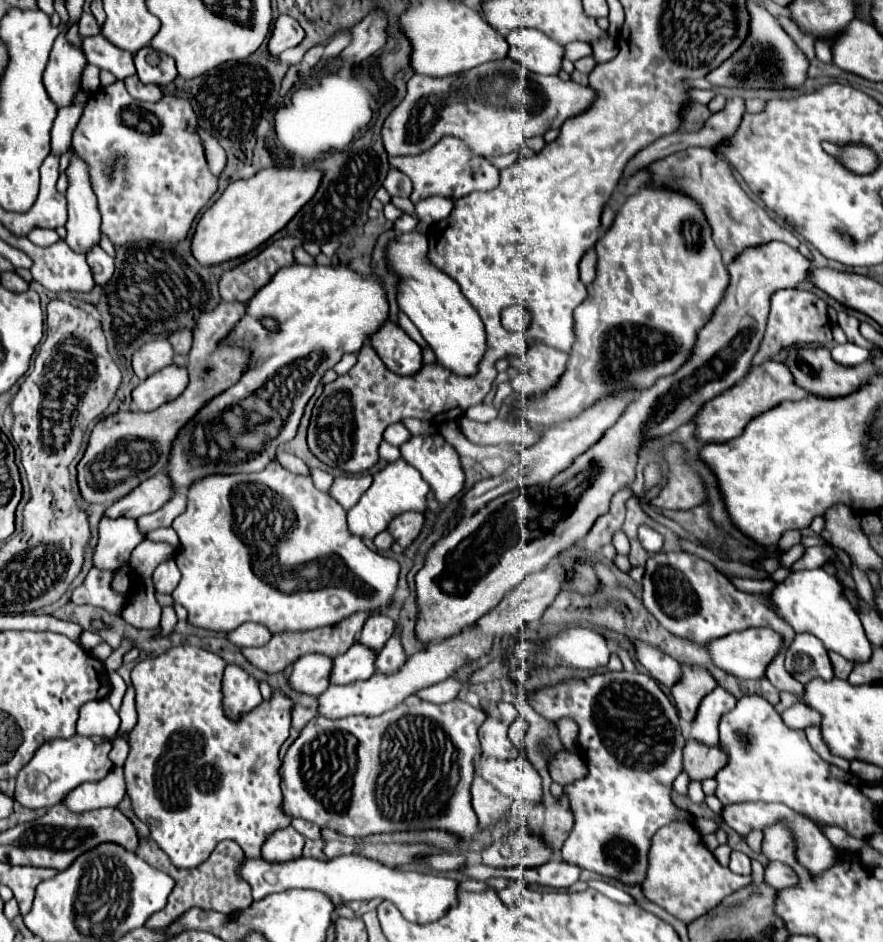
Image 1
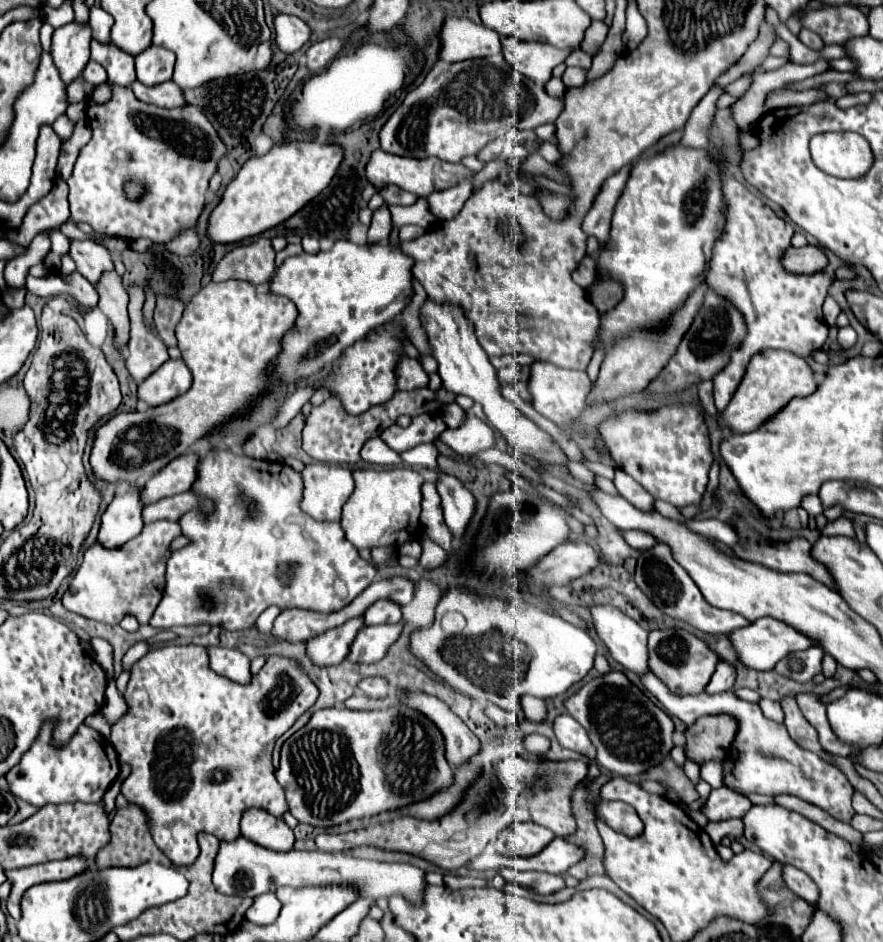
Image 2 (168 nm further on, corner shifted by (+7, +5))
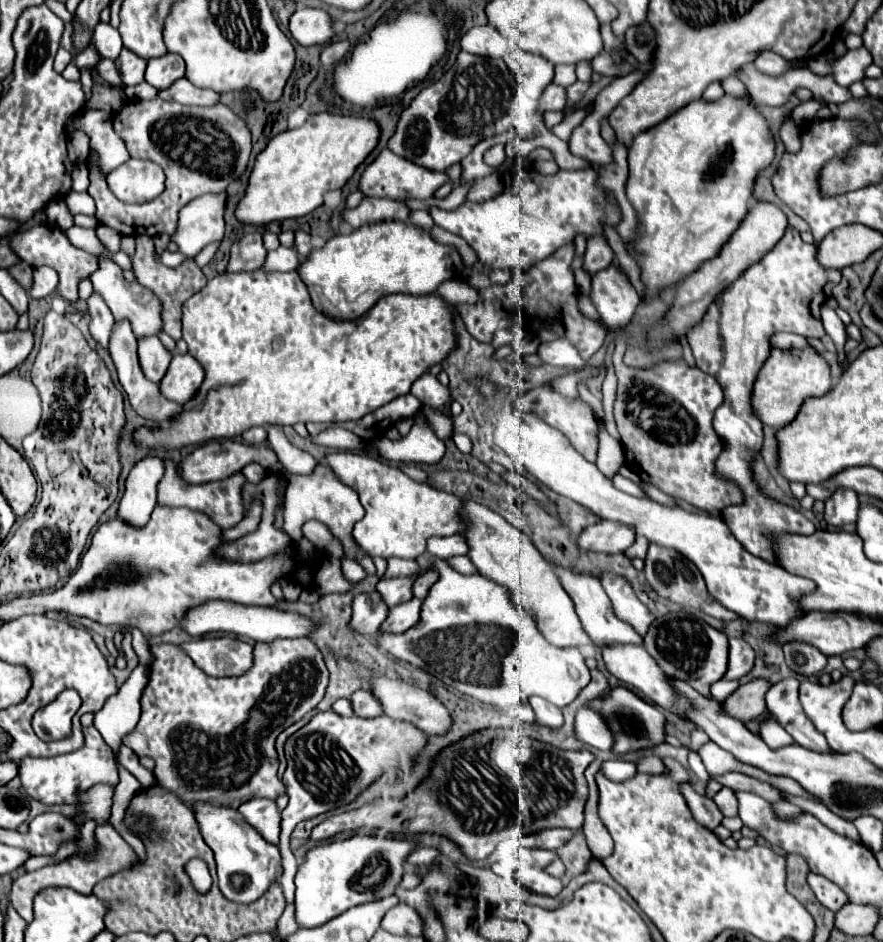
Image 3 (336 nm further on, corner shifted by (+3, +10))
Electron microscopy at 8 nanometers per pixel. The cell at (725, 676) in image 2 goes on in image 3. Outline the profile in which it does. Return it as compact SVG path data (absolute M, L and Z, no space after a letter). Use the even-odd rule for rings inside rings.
M730 638L730 664L724 680L738 680L754 666L754 650L740 638Z

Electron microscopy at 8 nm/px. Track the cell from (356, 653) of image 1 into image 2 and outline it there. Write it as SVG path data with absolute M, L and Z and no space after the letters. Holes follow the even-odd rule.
M402 623L362 627L350 645L346 661L350 663L376 663L386 655L386 649L398 639Z

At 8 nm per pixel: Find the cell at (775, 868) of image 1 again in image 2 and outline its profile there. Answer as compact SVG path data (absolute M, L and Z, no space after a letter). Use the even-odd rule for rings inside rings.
M784 863L782 865L782 879L784 883L790 887L790 891L794 891L798 897L802 897L808 903L814 903L818 897L818 887L814 885L814 881L800 869L796 869L794 865Z

